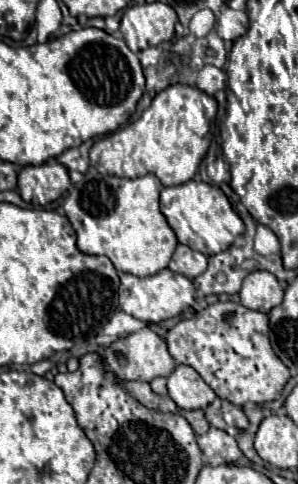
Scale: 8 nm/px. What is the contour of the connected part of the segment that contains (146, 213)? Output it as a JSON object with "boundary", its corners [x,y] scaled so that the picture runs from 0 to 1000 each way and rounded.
{"boundary":[[[299,353],[265,382],[238,382],[211,415],[225,452],[258,481],[258,510],[292,527],[352,527],[393,560],[500,572],[560,552],[594,490],[537,436],[544,382],[520,362],[406,370]]]}

